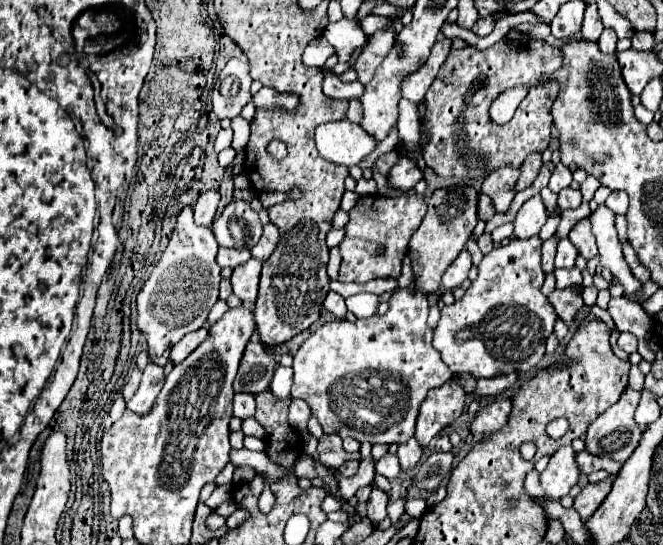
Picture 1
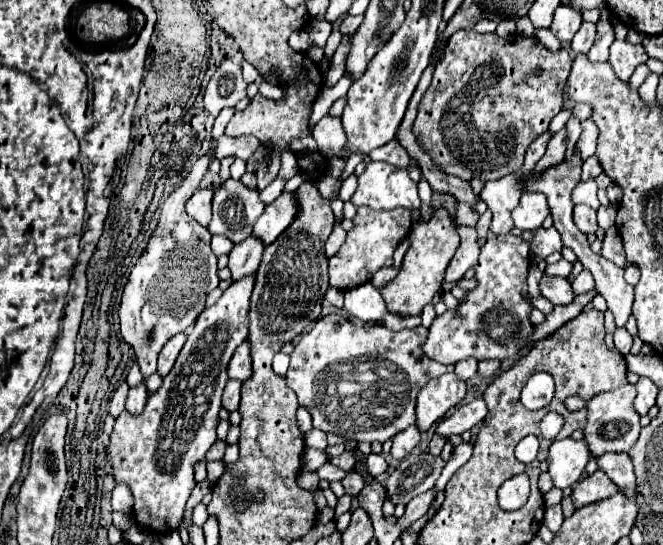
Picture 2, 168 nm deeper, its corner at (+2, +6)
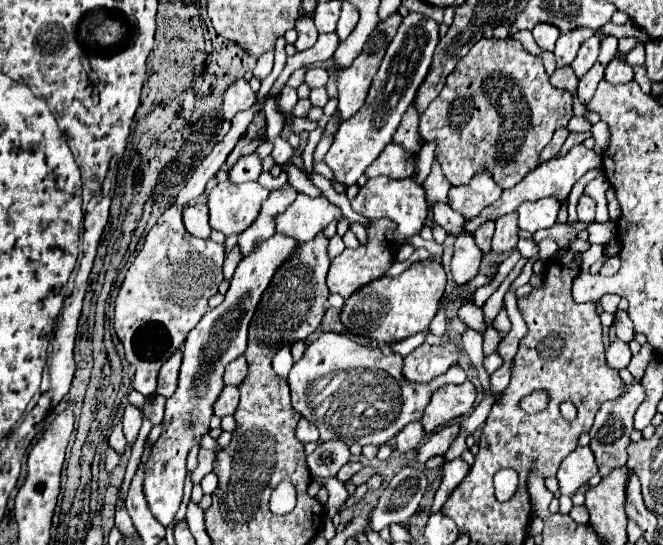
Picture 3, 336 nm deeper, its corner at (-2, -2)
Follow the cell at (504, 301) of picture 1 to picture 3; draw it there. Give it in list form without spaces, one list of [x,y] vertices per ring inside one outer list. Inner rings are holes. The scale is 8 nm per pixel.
[[[445,338],[439,346],[423,342],[407,358],[403,358],[403,374],[411,382],[429,382],[431,378],[447,372],[461,358],[461,348],[455,340]]]

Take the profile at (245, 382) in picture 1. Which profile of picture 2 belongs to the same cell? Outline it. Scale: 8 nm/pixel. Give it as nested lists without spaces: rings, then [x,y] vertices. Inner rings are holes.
[[[243,342],[241,346],[237,346],[237,350],[233,352],[233,358],[229,362],[227,368],[229,378],[237,378],[237,380],[249,380],[251,376],[251,356],[249,356],[249,342]]]

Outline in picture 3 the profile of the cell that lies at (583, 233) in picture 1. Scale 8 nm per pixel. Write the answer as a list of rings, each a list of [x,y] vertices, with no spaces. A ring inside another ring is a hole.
[[[581,196],[577,204],[577,216],[581,224],[593,224],[595,222],[595,202],[587,196]]]

